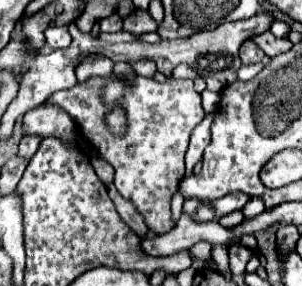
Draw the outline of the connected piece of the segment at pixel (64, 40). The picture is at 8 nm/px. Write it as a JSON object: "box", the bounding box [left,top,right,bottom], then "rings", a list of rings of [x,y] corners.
{"box":[45,26,71,48],"rings":[[[51,26],[45,30],[45,38],[49,48],[67,48],[71,44],[71,34],[67,26]]]}

